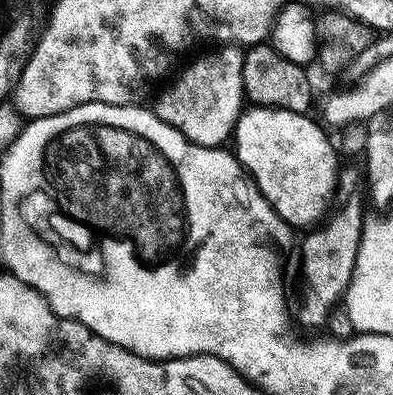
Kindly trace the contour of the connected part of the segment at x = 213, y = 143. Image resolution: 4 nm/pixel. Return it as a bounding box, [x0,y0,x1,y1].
[154,46,246,148]

